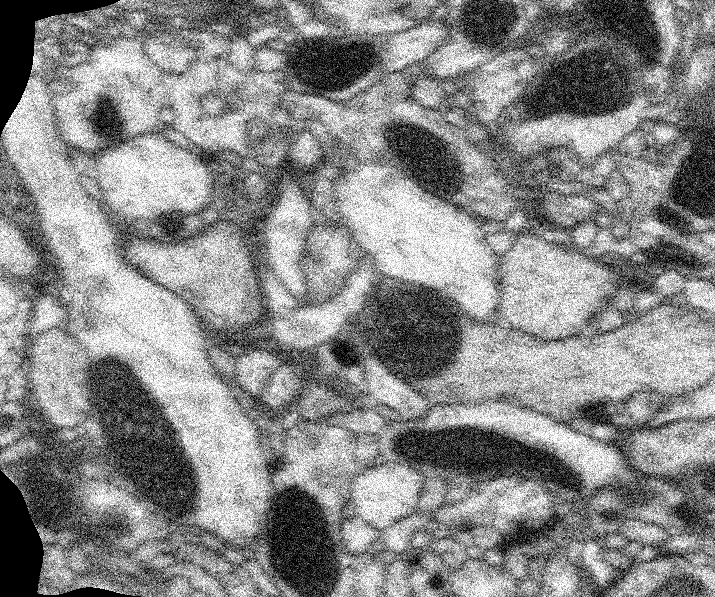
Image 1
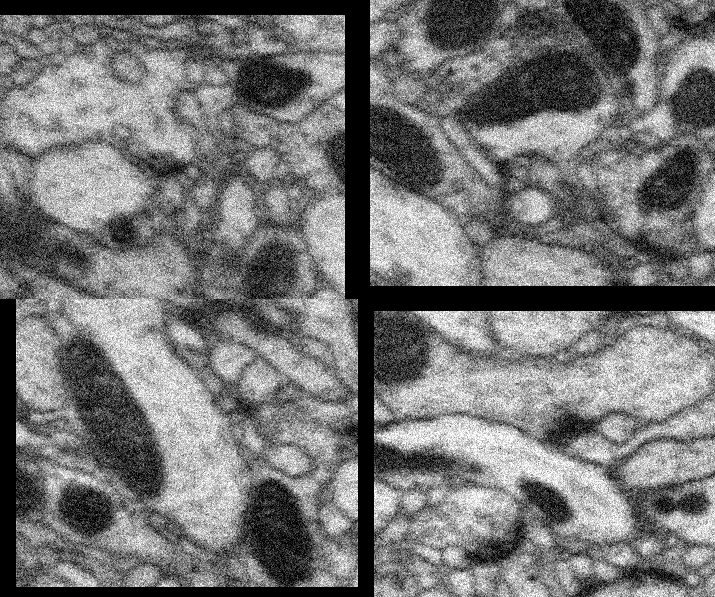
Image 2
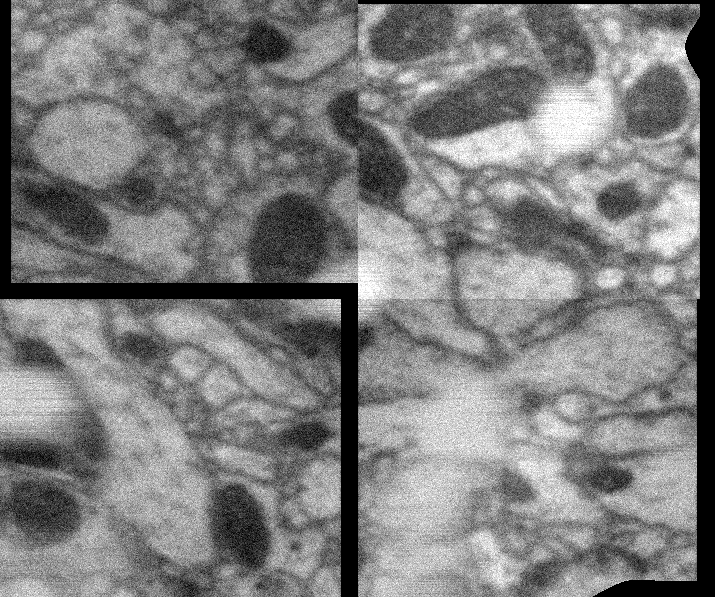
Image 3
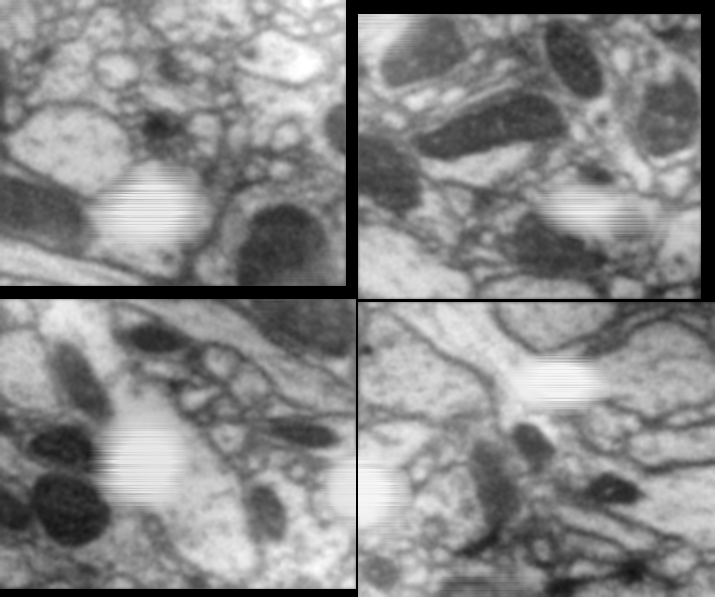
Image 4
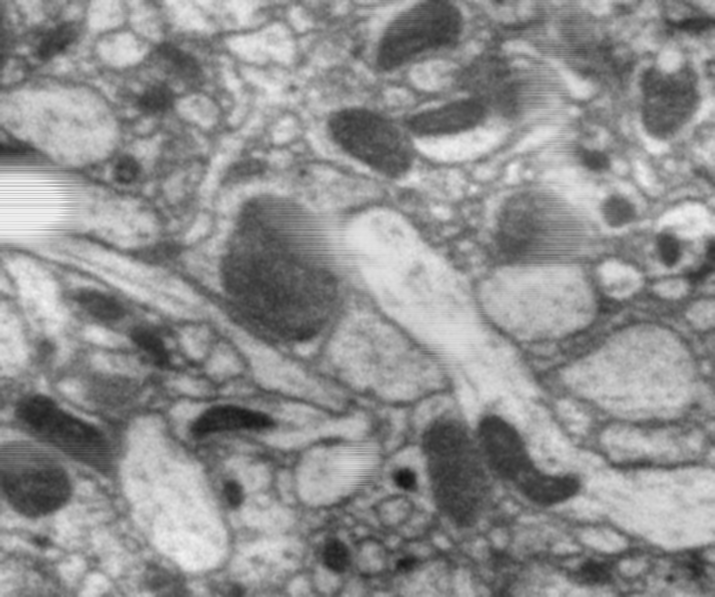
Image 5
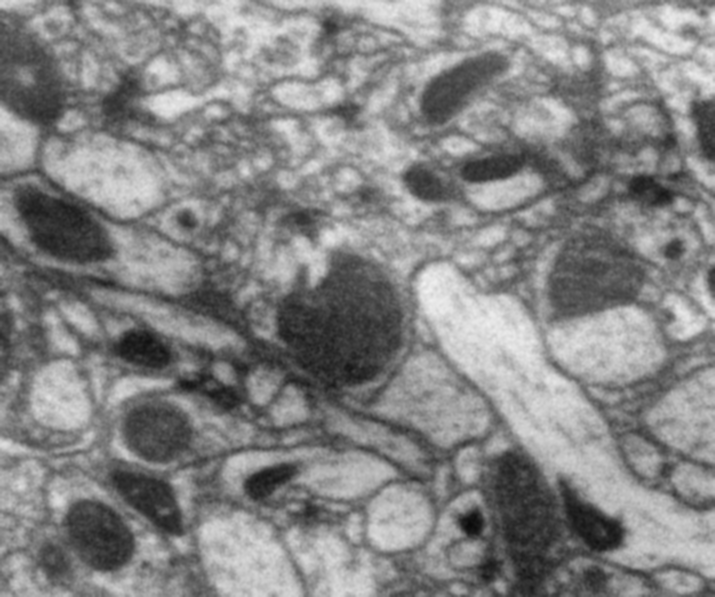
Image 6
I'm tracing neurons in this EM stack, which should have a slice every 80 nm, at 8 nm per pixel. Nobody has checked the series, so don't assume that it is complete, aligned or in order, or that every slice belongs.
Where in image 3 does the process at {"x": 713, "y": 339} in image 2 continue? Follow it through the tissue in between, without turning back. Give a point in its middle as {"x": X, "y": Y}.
{"x": 685, "y": 313}

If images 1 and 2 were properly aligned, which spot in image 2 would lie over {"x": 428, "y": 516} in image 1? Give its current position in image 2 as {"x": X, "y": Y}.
{"x": 398, "y": 531}

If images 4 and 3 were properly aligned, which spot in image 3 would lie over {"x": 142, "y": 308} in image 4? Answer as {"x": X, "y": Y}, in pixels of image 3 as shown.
{"x": 115, "y": 310}

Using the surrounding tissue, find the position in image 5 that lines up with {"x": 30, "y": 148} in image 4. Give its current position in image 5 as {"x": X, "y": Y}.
{"x": 24, "y": 122}

